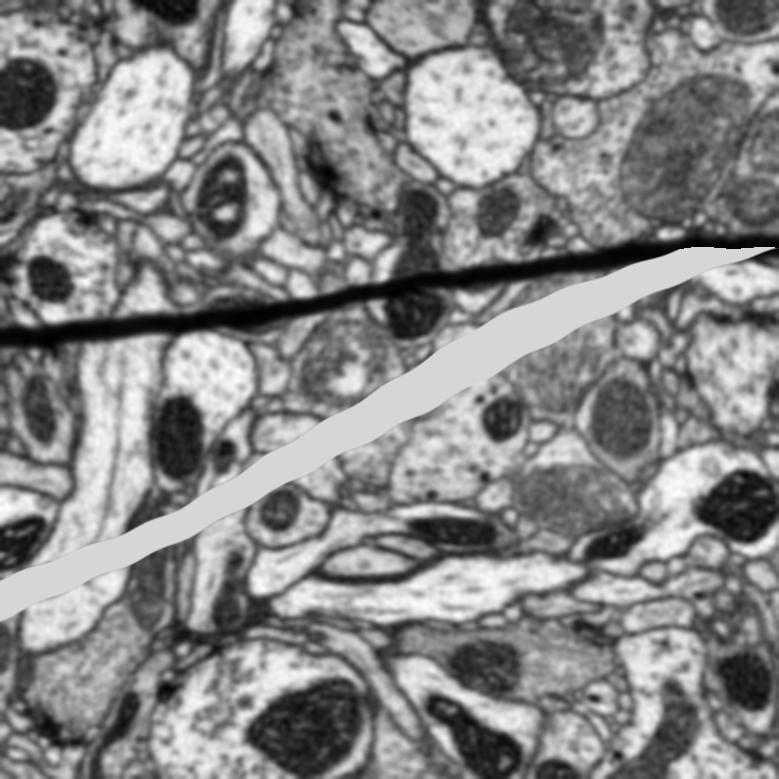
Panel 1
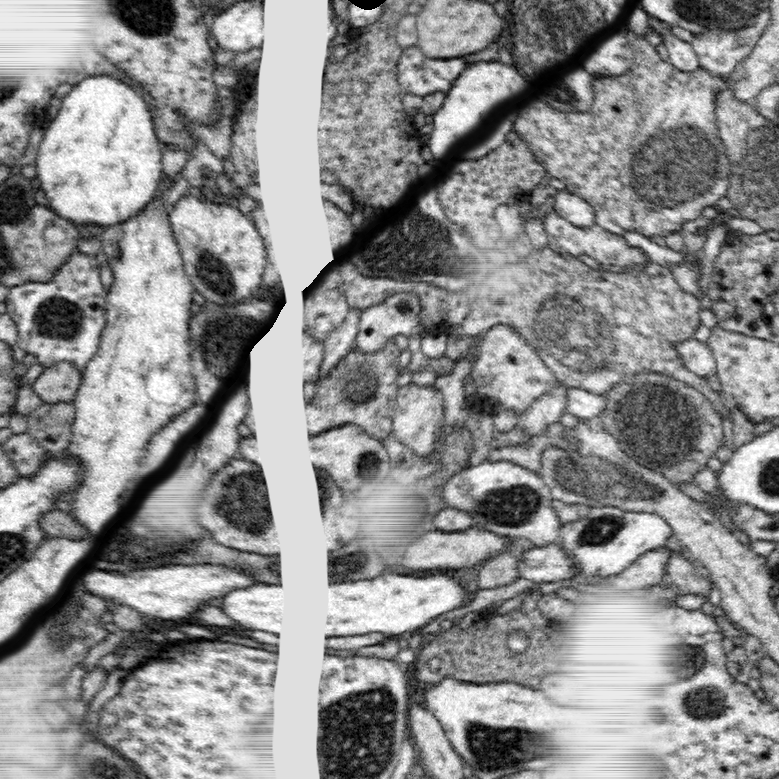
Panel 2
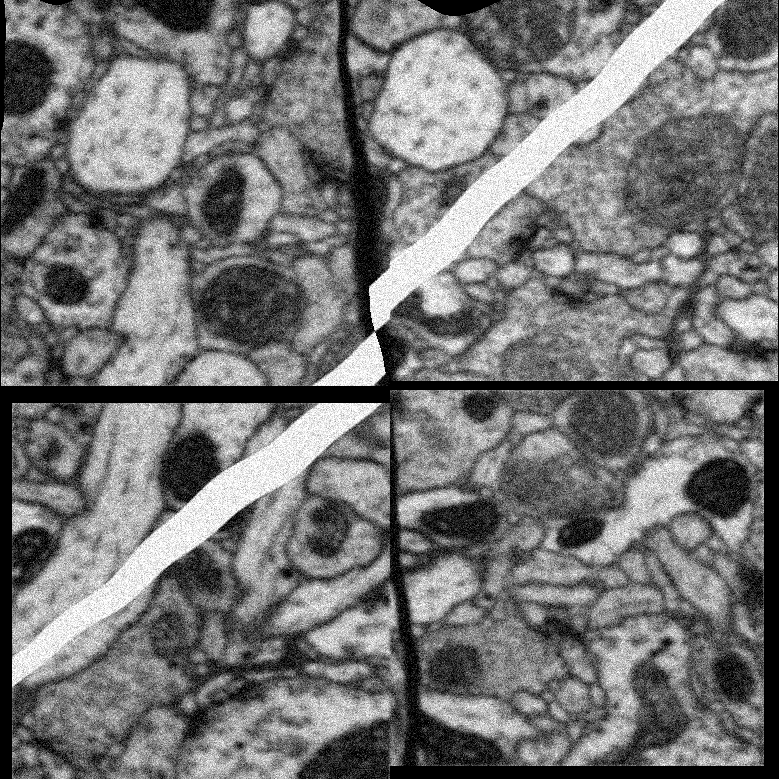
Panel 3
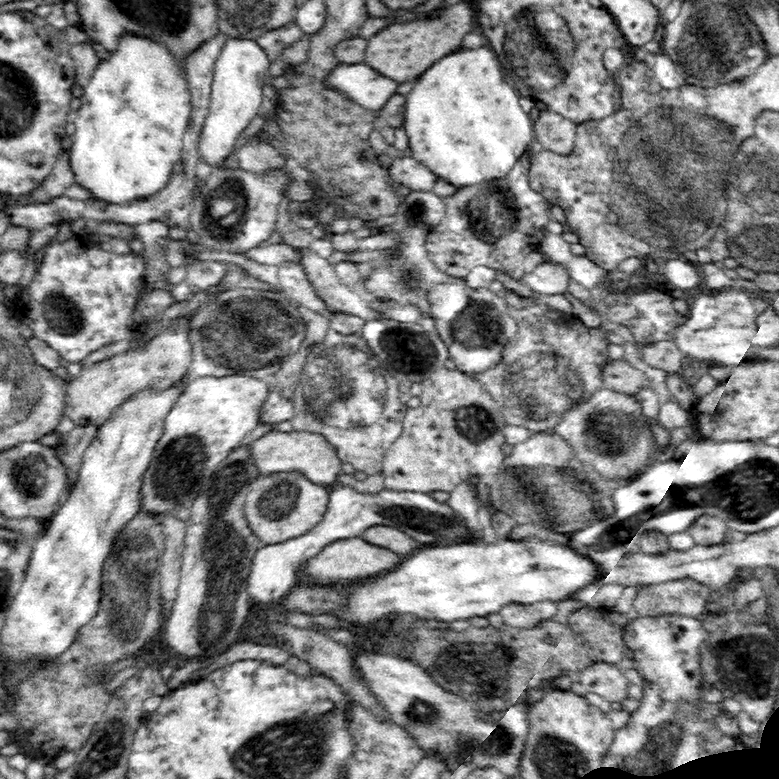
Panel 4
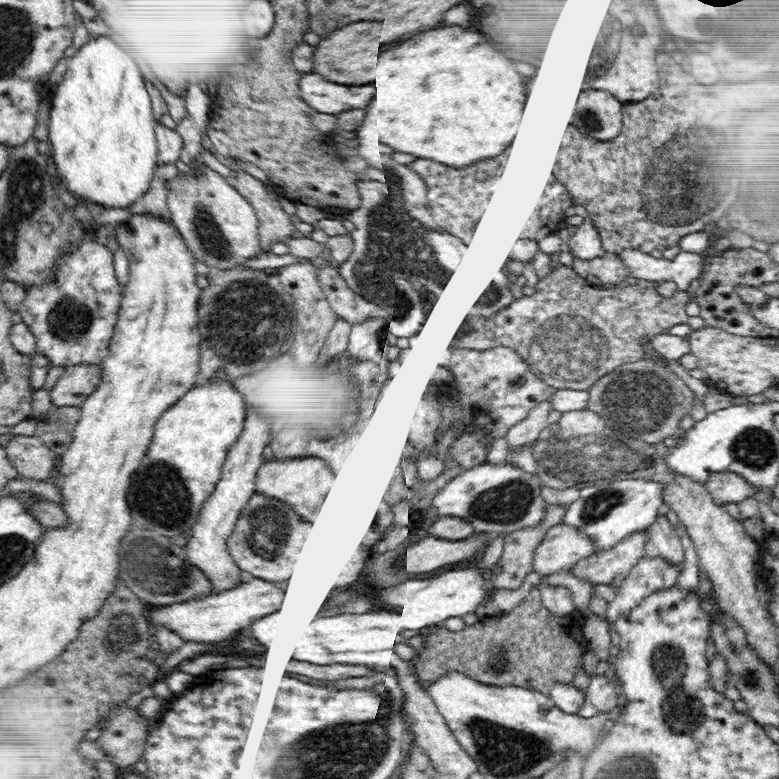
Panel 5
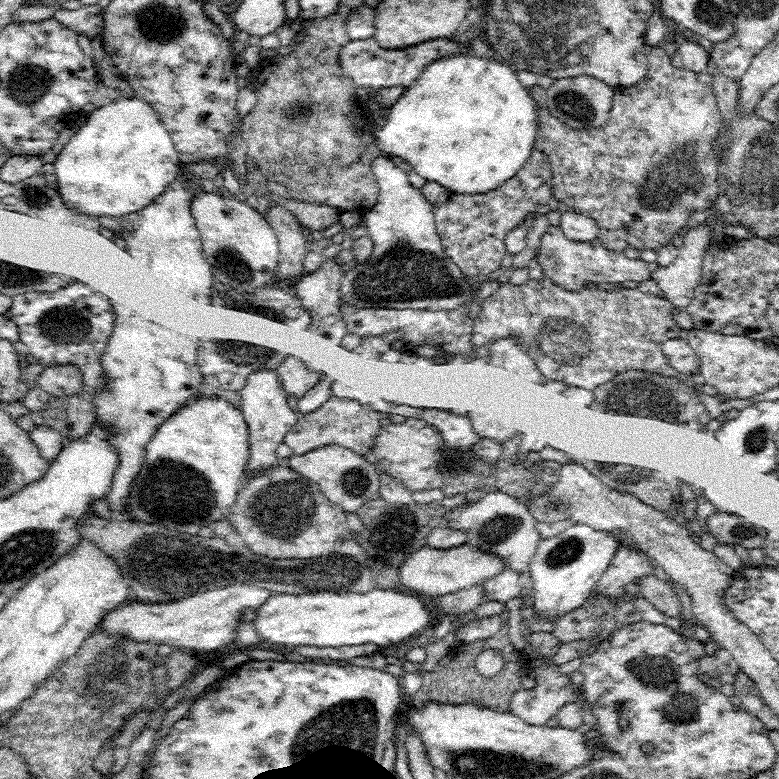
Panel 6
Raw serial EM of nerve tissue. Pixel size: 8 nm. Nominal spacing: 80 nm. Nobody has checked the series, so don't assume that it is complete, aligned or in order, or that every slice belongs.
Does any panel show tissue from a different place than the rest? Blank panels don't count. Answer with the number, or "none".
none

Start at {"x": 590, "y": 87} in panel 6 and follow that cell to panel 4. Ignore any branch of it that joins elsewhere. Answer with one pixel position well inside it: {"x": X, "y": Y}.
{"x": 553, "y": 133}

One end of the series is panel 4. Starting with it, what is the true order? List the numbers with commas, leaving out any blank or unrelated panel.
4, 1, 3, 5, 2, 6

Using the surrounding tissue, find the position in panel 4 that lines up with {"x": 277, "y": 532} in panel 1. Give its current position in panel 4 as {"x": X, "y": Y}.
{"x": 276, "y": 524}

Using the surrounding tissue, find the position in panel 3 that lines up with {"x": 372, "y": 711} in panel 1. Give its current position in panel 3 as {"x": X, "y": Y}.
{"x": 394, "y": 727}

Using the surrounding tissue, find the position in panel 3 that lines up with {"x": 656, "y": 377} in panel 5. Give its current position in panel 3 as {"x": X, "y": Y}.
{"x": 623, "y": 397}

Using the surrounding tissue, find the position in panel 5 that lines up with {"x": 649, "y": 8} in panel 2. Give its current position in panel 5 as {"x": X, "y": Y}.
{"x": 674, "y": 29}

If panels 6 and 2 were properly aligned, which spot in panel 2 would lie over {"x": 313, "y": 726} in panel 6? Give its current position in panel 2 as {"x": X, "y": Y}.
{"x": 325, "y": 716}

